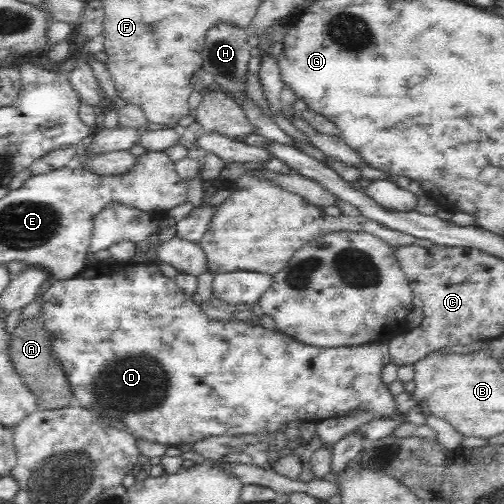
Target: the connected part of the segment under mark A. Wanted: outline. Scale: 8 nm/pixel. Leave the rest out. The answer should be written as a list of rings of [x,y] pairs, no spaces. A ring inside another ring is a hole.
[[[34,315],[18,324],[9,342],[10,361],[22,383],[36,395],[38,406],[42,410],[64,407],[73,396],[62,361],[58,360],[52,351],[54,339],[55,336],[46,330],[41,317]]]

